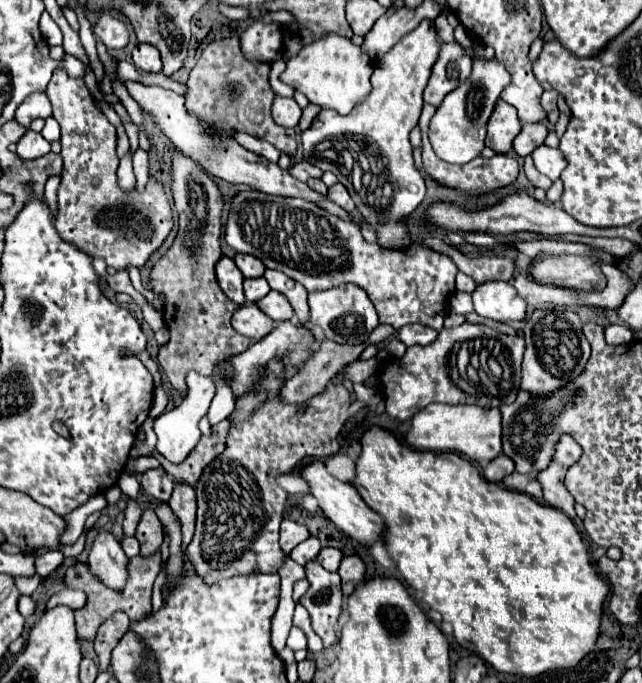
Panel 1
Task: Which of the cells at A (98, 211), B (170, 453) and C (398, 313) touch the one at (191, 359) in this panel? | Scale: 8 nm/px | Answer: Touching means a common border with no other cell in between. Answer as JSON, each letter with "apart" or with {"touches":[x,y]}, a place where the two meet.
{"A":{"touches":[172,206]},"B":{"touches":[188,373]},"C":{"touches":[223,228]}}

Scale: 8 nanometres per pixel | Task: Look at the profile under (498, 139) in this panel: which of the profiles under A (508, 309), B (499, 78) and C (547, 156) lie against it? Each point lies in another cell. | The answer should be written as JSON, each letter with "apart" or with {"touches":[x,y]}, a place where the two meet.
{"A":"apart","B":{"touches":[487,123]},"C":"apart"}

